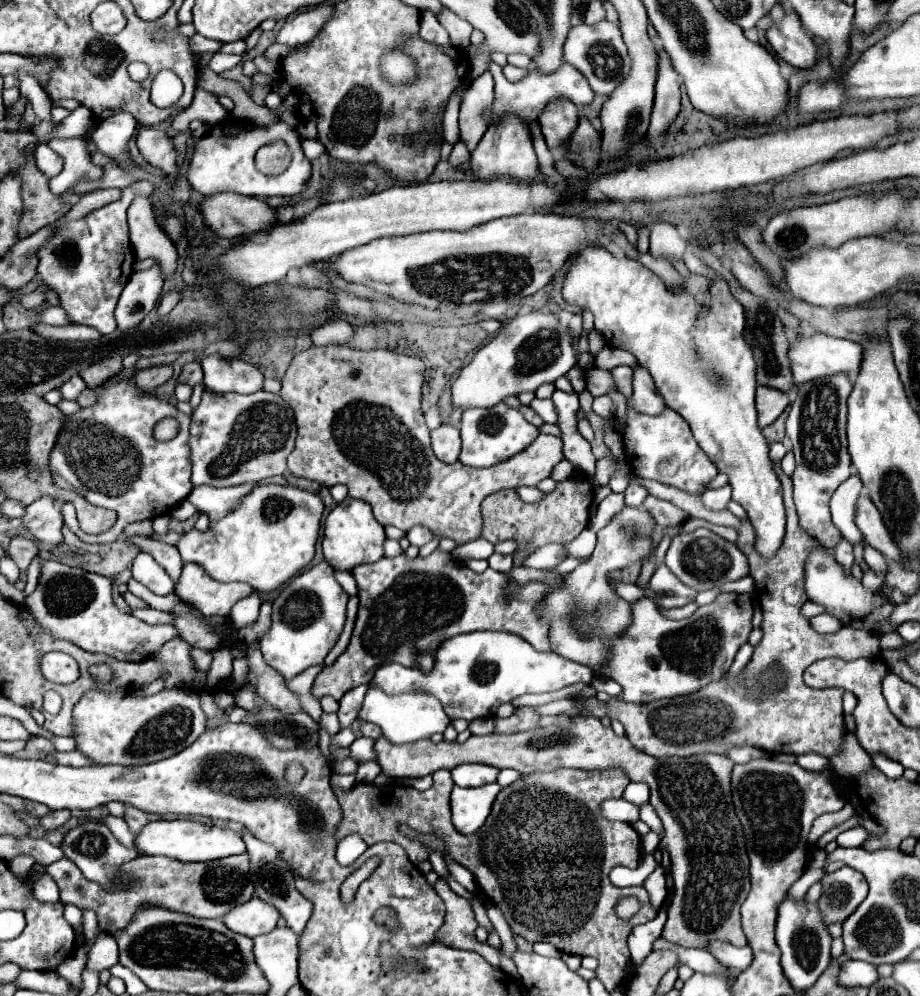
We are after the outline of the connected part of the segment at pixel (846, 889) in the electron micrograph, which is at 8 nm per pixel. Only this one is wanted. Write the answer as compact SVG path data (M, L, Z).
M842 866L832 874L824 872L820 884L822 896L818 900L818 908L826 926L844 922L868 894L864 874L850 866Z

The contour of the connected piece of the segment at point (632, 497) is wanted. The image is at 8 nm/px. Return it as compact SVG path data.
M628 484L624 496L626 496L626 506L640 506L648 496L648 492L644 492L644 488L640 488L638 484Z

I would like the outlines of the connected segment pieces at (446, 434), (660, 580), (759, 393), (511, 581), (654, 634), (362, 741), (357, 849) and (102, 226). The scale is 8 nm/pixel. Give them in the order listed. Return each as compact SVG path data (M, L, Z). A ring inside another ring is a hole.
M442 424L440 428L436 428L432 432L432 448L434 454L446 462L446 464L454 464L460 456L460 432L454 426L446 426Z
M666 564L658 566L648 588L654 592L656 600L660 602L660 606L664 608L678 608L678 606L684 606L688 602L694 602L696 598L696 590L688 588L686 584L682 584L678 580L676 574L672 574Z
M758 386L756 390L756 410L758 410L758 426L770 426L788 406L788 396L776 388Z
M434 550L426 558L418 556L412 560L406 554L400 554L396 558L384 556L374 564L362 564L352 568L352 576L356 578L358 598L360 598L352 640L344 650L344 654L340 654L332 666L324 666L316 676L316 682L312 686L312 694L316 698L332 696L334 700L340 700L348 690L356 688L358 684L366 684L372 678L374 670L380 664L388 664L388 662L398 662L408 668L430 672L434 668L434 652L438 650L438 646L444 640L464 632L502 630L524 638L536 650L542 650L542 652L552 650L548 642L548 624L536 616L536 604L540 602L540 598L550 590L552 584L562 580L562 576L556 576L548 570L514 568L510 574L502 574L488 568L486 572L478 574L478 572L472 572L468 566L454 562L448 552Z
M720 594L712 604L700 606L690 618L680 622L666 620L660 616L654 600L642 598L632 604L634 622L632 626L612 642L612 656L608 660L606 676L620 682L624 688L624 700L634 704L648 704L662 698L676 698L676 696L690 696L704 688L706 684L720 680L724 672L734 662L734 656L742 644L748 642L748 634L752 630L752 600L750 594Z
M360 736L360 738L356 738L354 740L354 744L350 746L350 750L352 750L352 758L354 760L358 760L360 764L362 762L368 762L368 760L372 760L372 744L374 744L374 740L372 738L366 738L366 736Z
M348 834L344 840L340 840L338 850L336 850L336 854L338 854L336 858L338 858L340 864L348 866L348 864L352 864L366 848L368 848L366 842L360 840L358 834Z
M136 182L134 186L122 190L122 198L118 202L90 212L84 220L54 222L54 236L48 238L48 242L38 252L38 276L56 290L62 308L68 312L74 324L98 328L102 334L112 334L116 330L114 308L124 288L122 276L126 284L128 276L134 272L132 264L136 260L130 246L126 210L136 196L146 196L146 192L152 192L152 186L148 182Z

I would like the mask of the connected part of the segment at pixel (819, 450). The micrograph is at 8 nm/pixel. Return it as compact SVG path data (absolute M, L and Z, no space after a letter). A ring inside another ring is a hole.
M834 374L804 382L798 386L798 396L790 406L786 420L786 434L792 440L792 452L796 456L792 482L800 526L826 548L834 548L840 538L840 532L836 532L830 520L828 500L850 476L850 454L846 448L846 400L850 392L852 382L848 374Z

